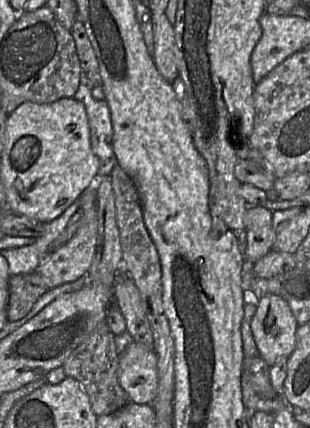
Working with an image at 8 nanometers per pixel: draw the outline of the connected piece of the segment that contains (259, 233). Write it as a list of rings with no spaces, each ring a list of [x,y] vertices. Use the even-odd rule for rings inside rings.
[[[248,206],[245,225],[247,245],[243,254],[246,260],[255,263],[272,249],[276,240],[272,211],[263,206]]]

